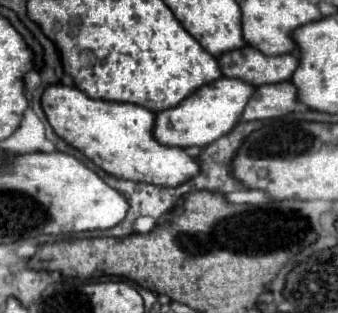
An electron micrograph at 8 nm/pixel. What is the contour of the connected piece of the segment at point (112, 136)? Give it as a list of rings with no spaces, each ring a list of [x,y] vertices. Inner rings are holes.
[[[54,84],[42,94],[42,108],[60,138],[116,178],[174,188],[200,174],[198,158],[186,154],[180,146],[164,146],[154,138],[156,112],[144,106],[94,100],[74,86]]]

